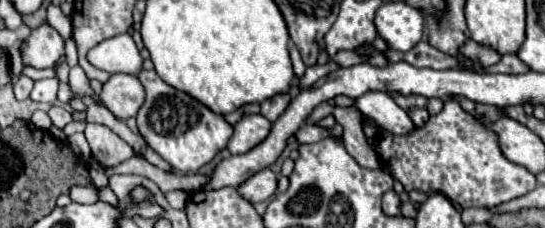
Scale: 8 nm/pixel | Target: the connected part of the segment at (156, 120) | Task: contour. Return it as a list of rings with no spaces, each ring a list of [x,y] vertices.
[[[142,70],[138,78],[146,88],[146,102],[136,116],[138,130],[148,146],[156,150],[166,162],[170,162],[174,170],[182,174],[198,172],[220,150],[226,148],[228,140],[232,138],[232,126],[224,120],[224,116],[214,114],[186,92],[172,88],[154,70]]]

